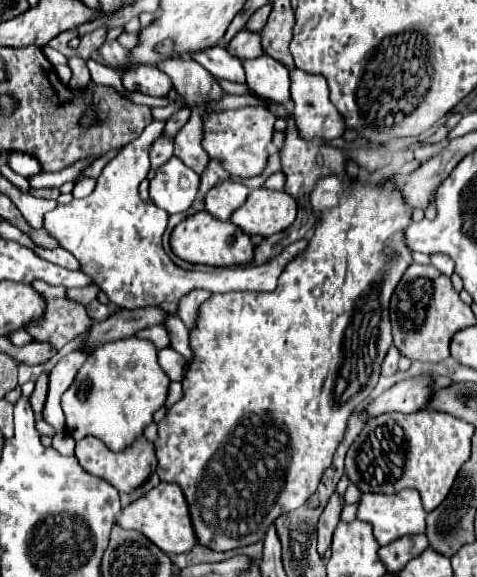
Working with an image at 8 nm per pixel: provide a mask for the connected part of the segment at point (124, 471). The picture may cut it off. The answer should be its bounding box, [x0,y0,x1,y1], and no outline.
[76,436,158,492]

